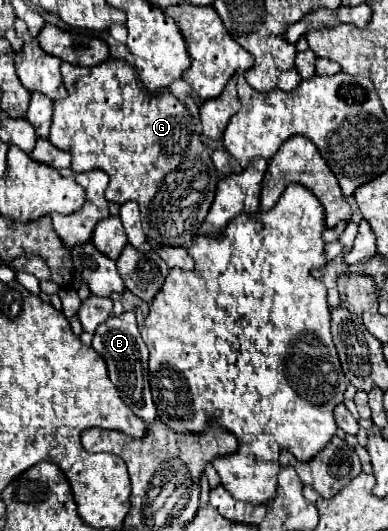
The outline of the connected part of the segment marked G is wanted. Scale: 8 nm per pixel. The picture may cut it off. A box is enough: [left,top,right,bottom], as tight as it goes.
[48,58,218,246]

